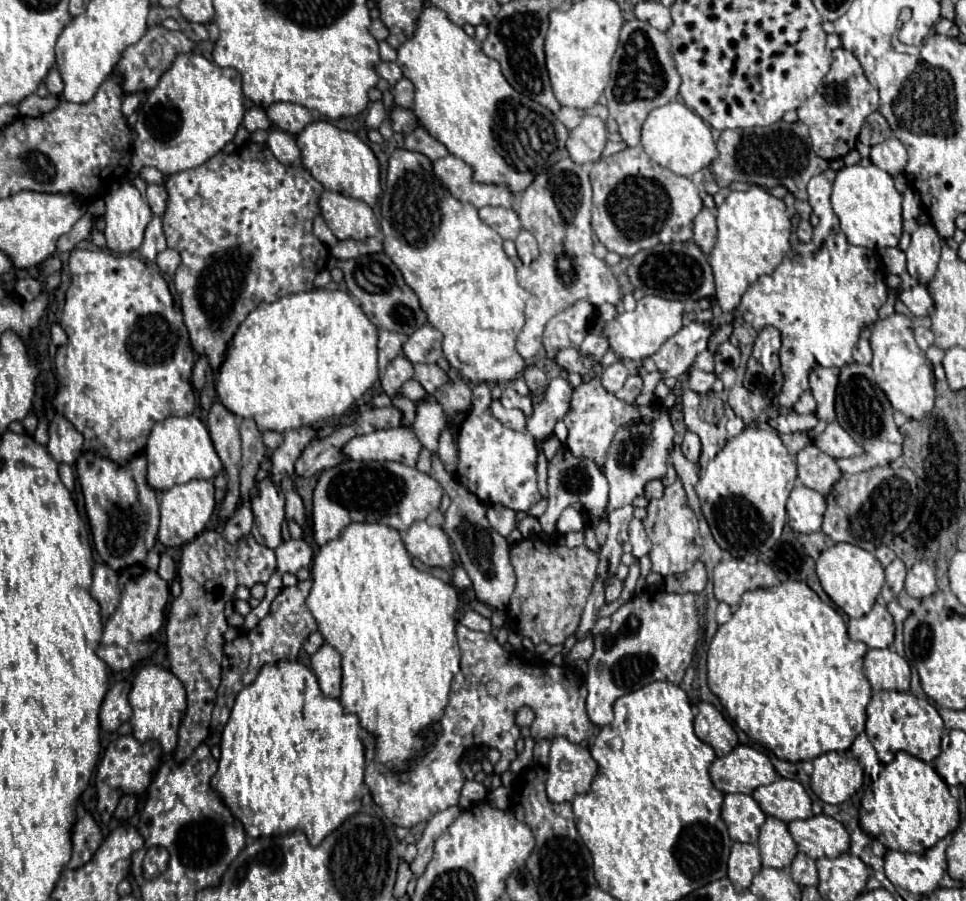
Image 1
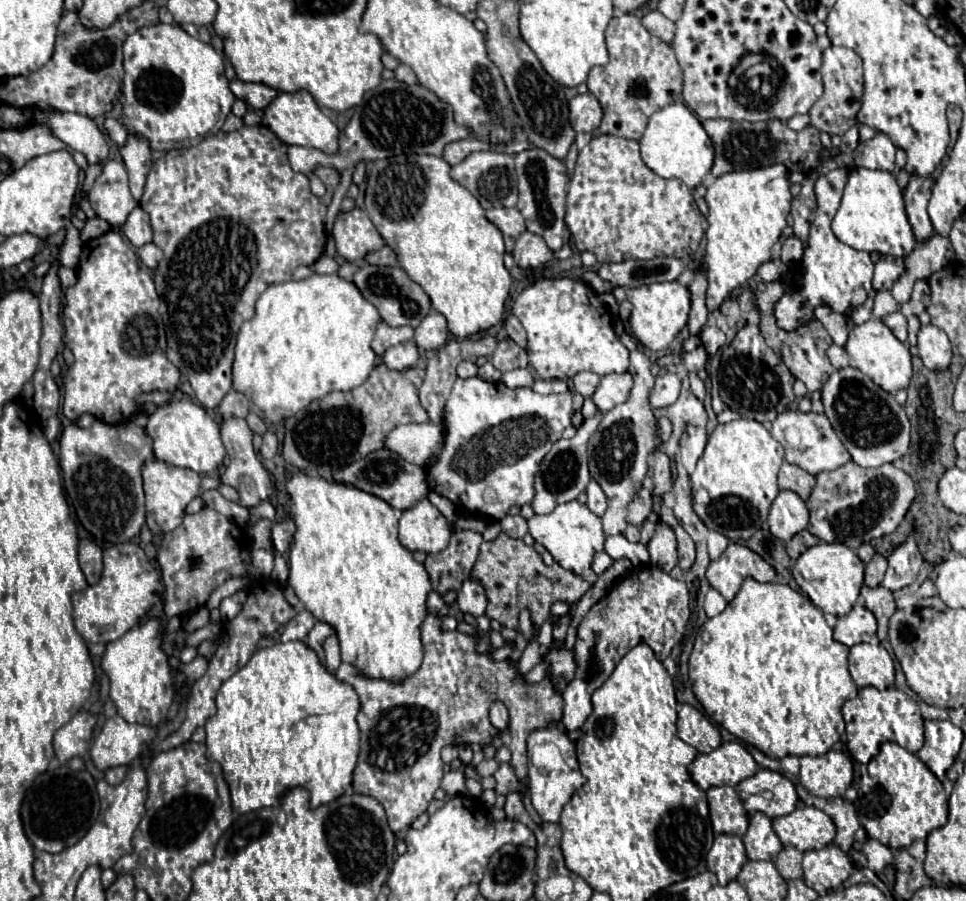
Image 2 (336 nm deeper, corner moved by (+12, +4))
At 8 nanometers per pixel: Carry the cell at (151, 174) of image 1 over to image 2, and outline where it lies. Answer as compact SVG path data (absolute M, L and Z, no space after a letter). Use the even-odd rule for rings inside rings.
M107 117L105 123L103 123L103 129L105 129L105 133L107 133L117 145L123 145L123 141L127 139L127 127L125 127L123 123L119 123L117 119Z

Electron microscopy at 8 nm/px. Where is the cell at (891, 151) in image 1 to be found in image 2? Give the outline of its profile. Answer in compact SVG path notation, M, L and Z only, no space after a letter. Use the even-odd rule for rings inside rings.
M877 133L869 141L861 141L853 153L855 165L865 169L895 169L895 145L885 133Z

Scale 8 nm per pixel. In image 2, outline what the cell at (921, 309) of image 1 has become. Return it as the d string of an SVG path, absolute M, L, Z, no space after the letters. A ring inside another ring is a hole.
M919 279L913 287L913 295L911 295L911 301L909 303L903 303L901 305L901 313L905 317L911 317L911 315L919 315L921 311L925 311L927 303L929 303L929 285L925 279Z

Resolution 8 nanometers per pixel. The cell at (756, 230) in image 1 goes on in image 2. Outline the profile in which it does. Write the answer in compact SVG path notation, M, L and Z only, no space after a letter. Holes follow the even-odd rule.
M775 163L769 167L759 167L759 169L747 169L747 171L731 171L715 179L713 185L707 187L705 201L709 205L709 229L707 229L707 249L705 249L705 271L707 271L707 309L709 315L713 315L719 305L729 297L733 289L749 281L759 265L771 261L771 247L777 243L785 229L785 219L791 209L791 191L789 191L789 171L785 165Z

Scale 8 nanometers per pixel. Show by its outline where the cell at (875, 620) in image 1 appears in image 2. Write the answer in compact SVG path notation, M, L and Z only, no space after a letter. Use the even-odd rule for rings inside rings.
M857 603L849 615L837 619L837 625L833 629L833 639L847 647L853 647L857 643L871 641L875 631L877 631L875 615L865 605Z

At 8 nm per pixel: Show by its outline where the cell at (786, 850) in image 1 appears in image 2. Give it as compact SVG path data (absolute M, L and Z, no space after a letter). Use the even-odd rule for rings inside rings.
M753 813L749 817L749 829L743 835L743 843L749 859L773 861L781 851L781 841L771 827L771 819L765 813Z

